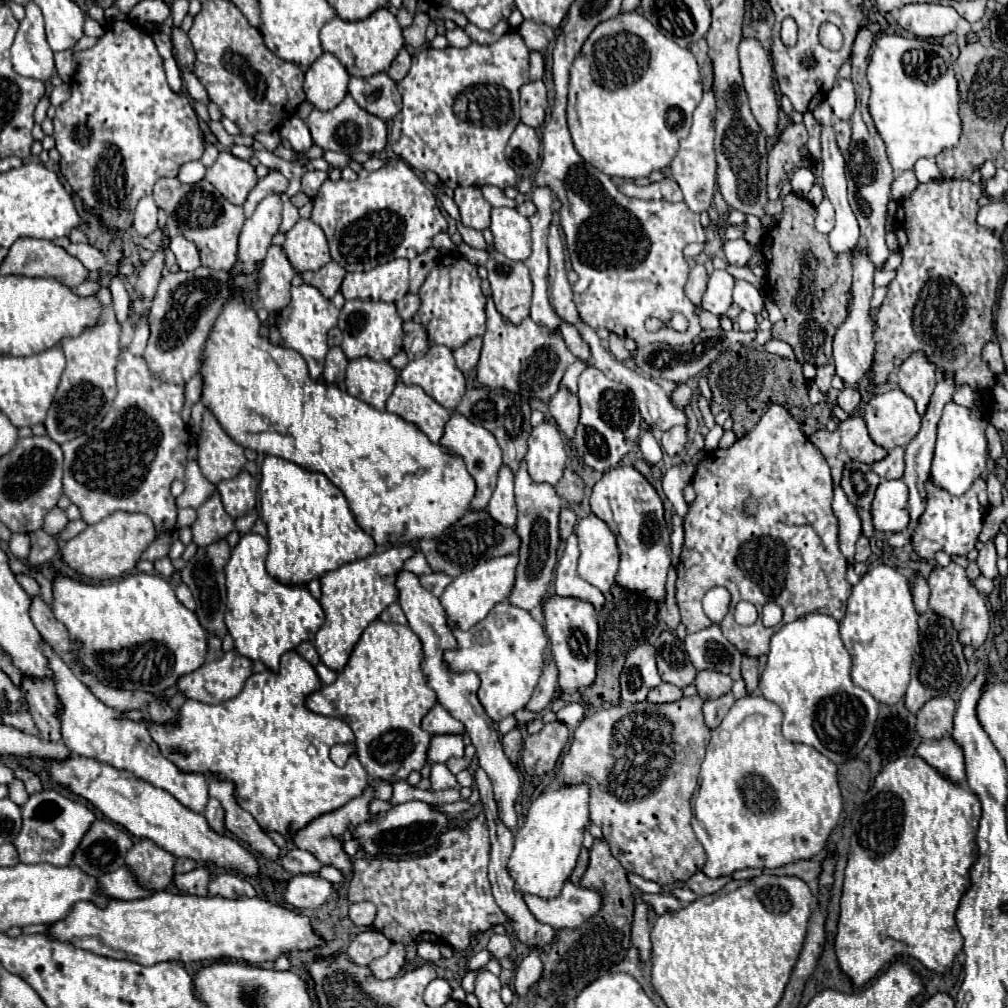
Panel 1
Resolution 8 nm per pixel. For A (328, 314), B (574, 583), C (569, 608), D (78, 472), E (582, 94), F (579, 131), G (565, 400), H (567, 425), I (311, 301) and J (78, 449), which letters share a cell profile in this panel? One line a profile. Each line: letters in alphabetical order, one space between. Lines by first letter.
A I
B
C
D J
E F
G H

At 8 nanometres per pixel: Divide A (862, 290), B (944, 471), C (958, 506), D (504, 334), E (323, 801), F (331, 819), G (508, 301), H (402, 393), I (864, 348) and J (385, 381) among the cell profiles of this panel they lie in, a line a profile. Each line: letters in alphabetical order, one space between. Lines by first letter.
A I
B
C
D
E
F
G
H
J

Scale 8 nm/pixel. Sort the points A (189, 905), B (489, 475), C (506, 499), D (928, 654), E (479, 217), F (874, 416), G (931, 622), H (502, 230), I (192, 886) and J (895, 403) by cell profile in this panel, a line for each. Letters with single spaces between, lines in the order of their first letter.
A
B
C
D G
E
F J
H
I

